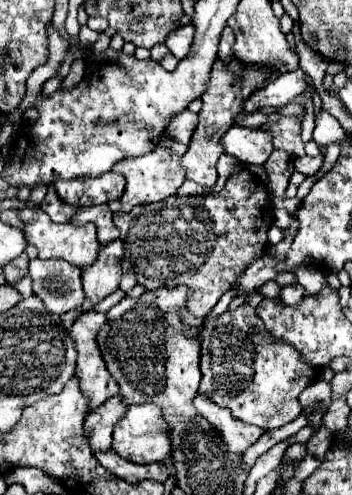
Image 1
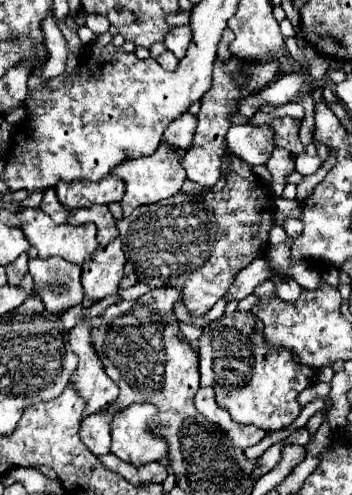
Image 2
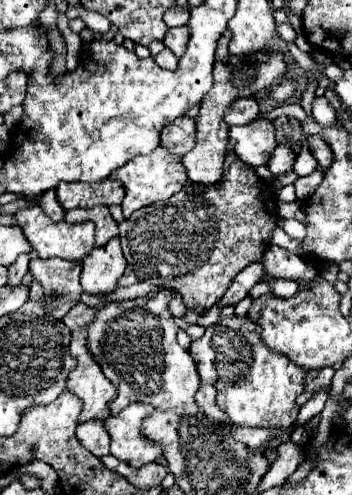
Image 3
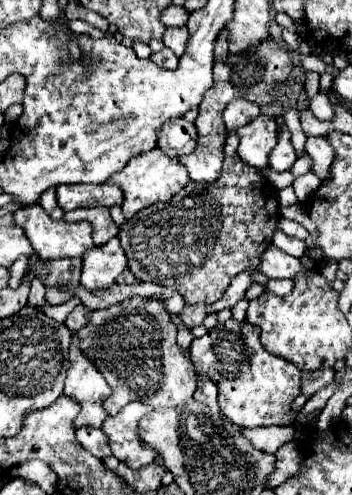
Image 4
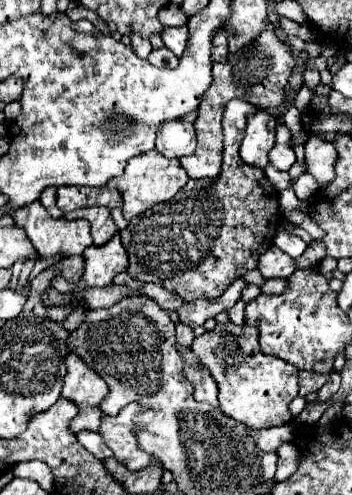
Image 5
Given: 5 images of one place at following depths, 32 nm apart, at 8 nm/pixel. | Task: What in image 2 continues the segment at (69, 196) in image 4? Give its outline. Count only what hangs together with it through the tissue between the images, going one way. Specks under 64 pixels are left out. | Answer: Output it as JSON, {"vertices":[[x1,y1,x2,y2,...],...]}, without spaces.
{"vertices":[[112,174,98,182,60,182,56,184,56,194,66,208,90,208,94,204,120,202,124,196,124,182]]}

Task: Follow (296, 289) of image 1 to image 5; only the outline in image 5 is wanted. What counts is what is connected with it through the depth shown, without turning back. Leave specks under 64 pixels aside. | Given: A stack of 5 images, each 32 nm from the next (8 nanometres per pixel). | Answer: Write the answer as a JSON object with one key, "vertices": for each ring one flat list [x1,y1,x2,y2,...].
{"vertices":[[272,278,272,280,264,280,264,284,260,286,262,294,282,294,288,288,286,280,280,278]]}

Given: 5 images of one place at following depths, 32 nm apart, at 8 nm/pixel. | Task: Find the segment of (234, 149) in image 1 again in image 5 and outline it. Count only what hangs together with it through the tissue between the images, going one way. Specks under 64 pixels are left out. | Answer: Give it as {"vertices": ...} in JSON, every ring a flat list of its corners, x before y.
{"vertices":[[264,110,248,116,248,128,242,138,240,156,246,164,264,168,268,164,268,152,276,142,276,118]]}

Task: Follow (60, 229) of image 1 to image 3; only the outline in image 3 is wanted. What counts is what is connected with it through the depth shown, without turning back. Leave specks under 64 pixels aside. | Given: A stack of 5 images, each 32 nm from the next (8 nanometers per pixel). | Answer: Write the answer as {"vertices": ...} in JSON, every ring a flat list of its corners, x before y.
{"vertices":[[30,206,24,210,18,210,14,214,18,226,24,230,28,242,38,252,40,258,64,258,64,260,82,260,84,254,88,254,94,248,94,224,82,222,82,224,68,224,68,222,52,222,44,214,40,206]]}

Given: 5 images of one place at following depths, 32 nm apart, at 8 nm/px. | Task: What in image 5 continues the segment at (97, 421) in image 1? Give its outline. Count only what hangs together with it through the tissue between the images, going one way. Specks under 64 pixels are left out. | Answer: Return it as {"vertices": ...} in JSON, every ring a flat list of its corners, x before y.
{"vertices":[[80,432,76,438,98,460,106,460,106,458,112,456,112,450,104,444,104,440,102,440,102,436,98,432]]}

